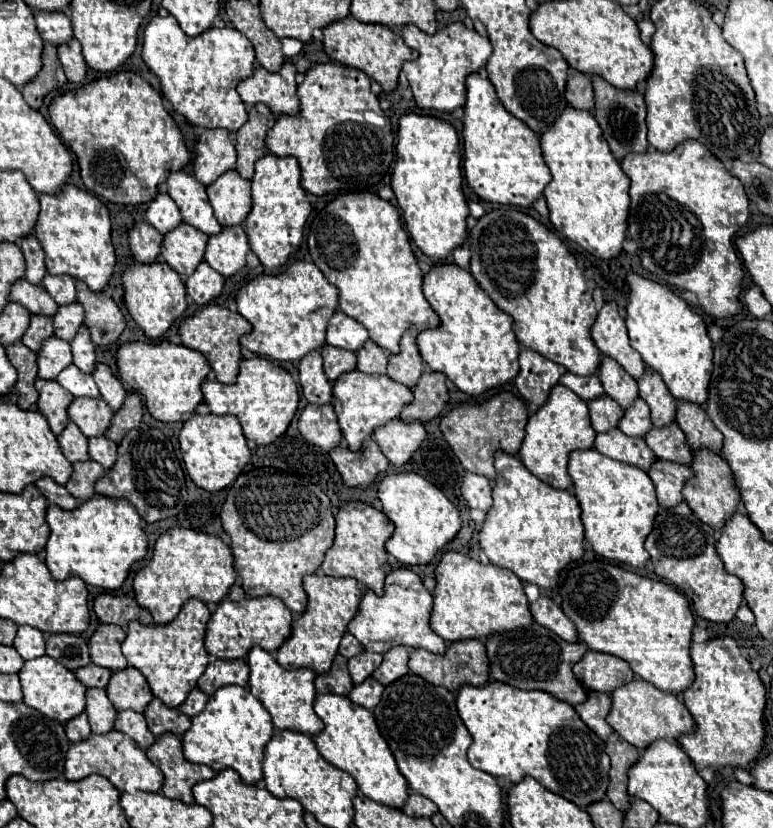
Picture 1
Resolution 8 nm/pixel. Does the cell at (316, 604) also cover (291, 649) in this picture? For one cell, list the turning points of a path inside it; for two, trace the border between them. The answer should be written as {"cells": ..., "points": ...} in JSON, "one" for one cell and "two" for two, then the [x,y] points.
{"cells":"one","points":[[299,633]]}

